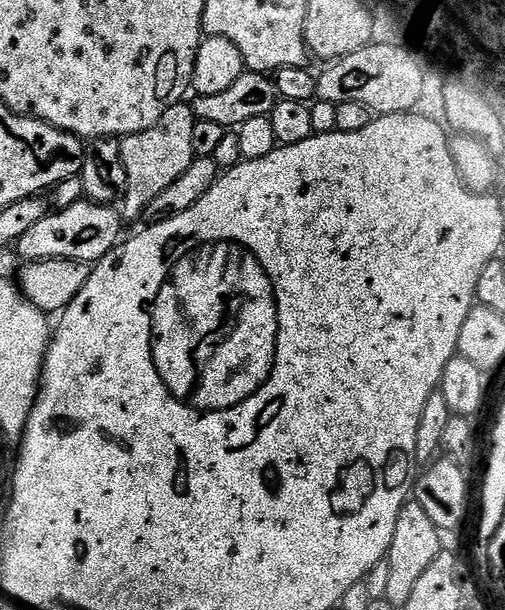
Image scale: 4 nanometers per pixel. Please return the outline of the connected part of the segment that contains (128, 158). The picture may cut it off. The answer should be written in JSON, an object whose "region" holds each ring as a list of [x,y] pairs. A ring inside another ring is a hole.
{"region":[[[181,102],[170,106],[170,110],[166,110],[166,114],[158,118],[158,122],[154,122],[154,126],[120,140],[122,164],[126,166],[126,194],[122,201],[122,216],[125,221],[139,221],[150,202],[154,202],[154,198],[158,198],[162,190],[168,189],[177,178],[186,174],[186,170],[196,159],[193,145],[196,121],[191,103]]]}

